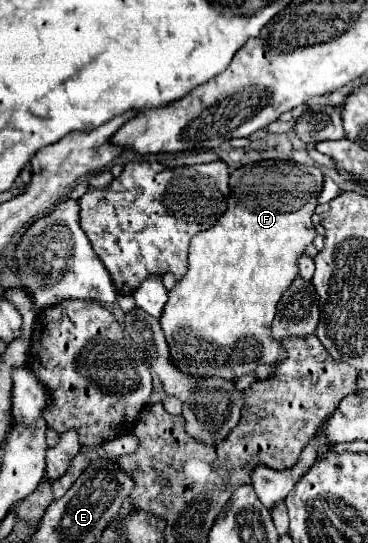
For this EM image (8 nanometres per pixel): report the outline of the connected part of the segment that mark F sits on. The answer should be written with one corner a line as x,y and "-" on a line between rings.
263,160
233,170
229,188
231,196
225,214
213,228
191,238
189,270
169,292
161,328
167,336
171,358
183,372
235,380
255,372
259,364
273,364
279,358
279,344
271,336
271,324
279,298
297,278
297,258
315,238
311,216
317,206
317,196
323,190
323,172
317,166
311,170
307,164

